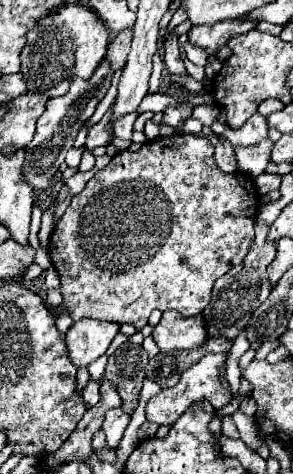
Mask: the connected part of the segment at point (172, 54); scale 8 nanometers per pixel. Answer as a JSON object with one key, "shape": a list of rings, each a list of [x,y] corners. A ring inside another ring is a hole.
{"shape":[[[171,33],[169,39],[165,41],[165,57],[163,57],[163,63],[169,71],[169,75],[187,75],[187,69],[183,65],[183,59],[181,59],[181,53],[179,53],[179,47],[177,47],[177,35]]]}

